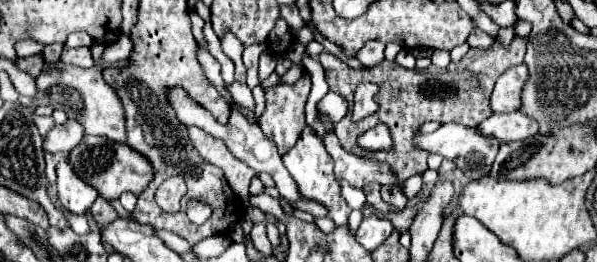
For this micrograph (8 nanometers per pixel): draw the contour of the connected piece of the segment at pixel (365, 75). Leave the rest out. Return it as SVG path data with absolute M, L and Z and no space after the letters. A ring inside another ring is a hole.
M515 38L509 48L503 48L495 42L489 52L471 52L465 56L465 60L461 64L449 64L445 70L437 70L437 68L429 68L427 72L425 70L407 70L407 68L401 68L397 62L389 62L389 60L383 60L383 62L379 62L379 66L373 66L373 68L349 68L341 60L337 60L333 54L327 54L327 52L323 52L319 56L319 62L325 68L325 80L329 84L329 90L341 94L349 104L353 104L353 90L357 84L375 82L375 84L383 86L381 88L383 104L379 106L379 110L373 116L367 116L357 124L351 122L351 114L347 112L347 116L335 126L335 134L347 152L361 156L367 152L357 146L357 136L361 136L369 128L375 128L379 122L383 122L391 132L393 148L371 154L369 158L389 164L391 172L397 176L397 182L403 182L405 178L423 174L427 170L429 154L423 150L417 150L411 142L413 136L417 134L419 126L429 120L477 126L481 120L489 118L493 114L489 108L489 96L493 92L495 80L507 68L521 64L523 56L525 56L525 40ZM475 56L485 56L485 58L475 58ZM475 60L481 60L481 62L475 62ZM471 62L479 64L479 66L475 66L475 70L471 70L469 68L469 66L473 66Z

